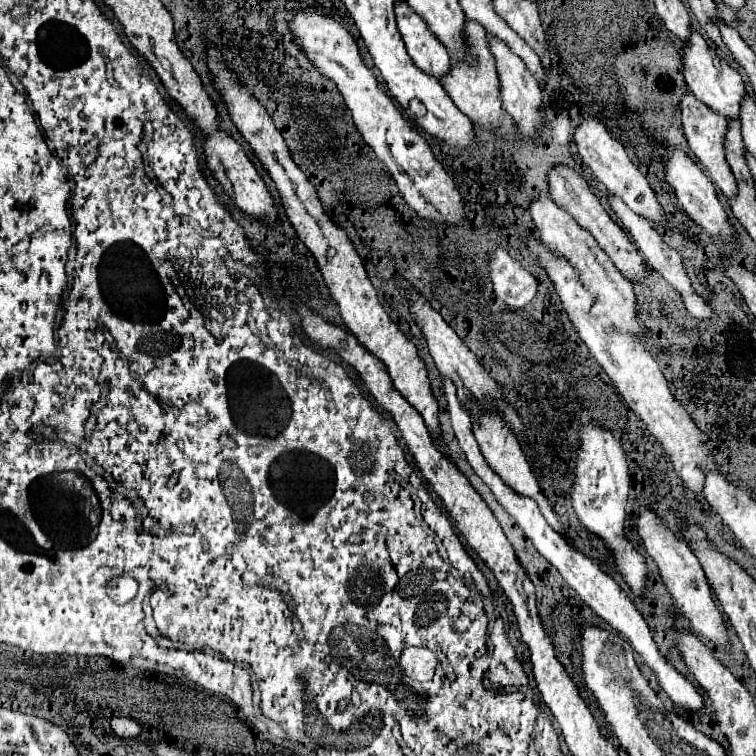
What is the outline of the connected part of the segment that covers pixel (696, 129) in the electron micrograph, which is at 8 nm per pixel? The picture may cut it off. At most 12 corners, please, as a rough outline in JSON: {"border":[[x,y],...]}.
{"border":[[693,92],[681,102],[695,158],[725,196],[737,182],[723,152],[725,118]]}

